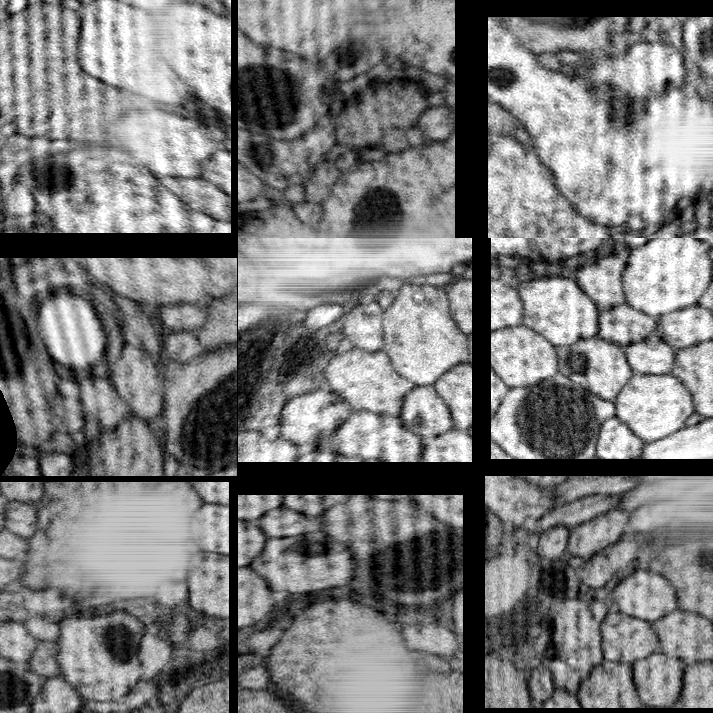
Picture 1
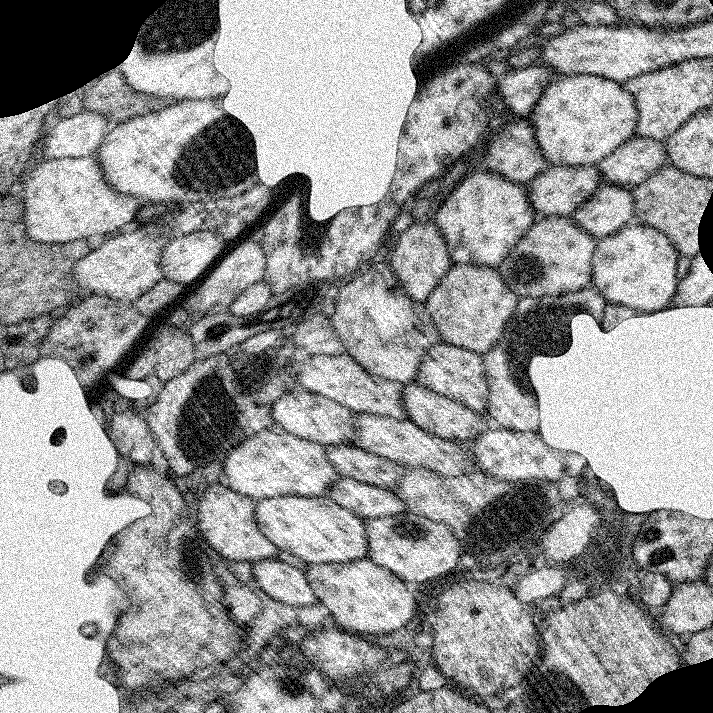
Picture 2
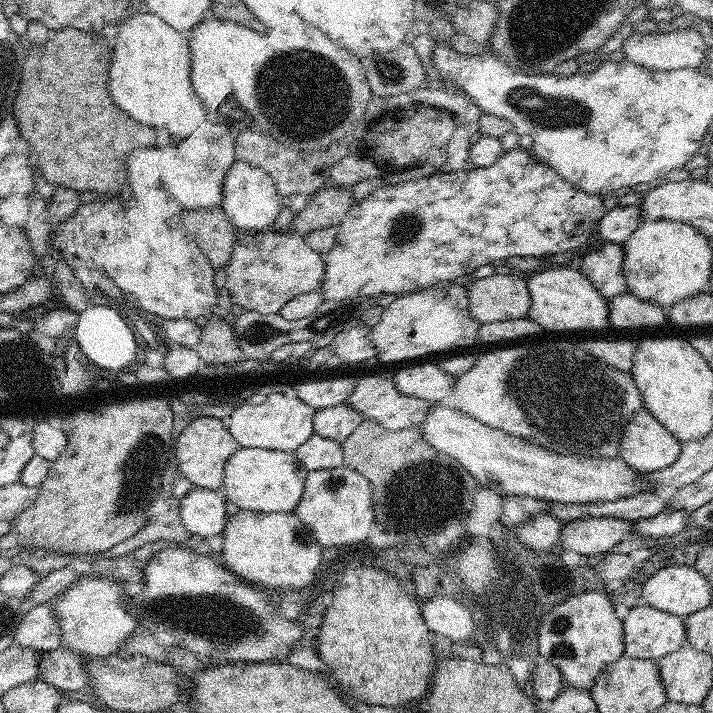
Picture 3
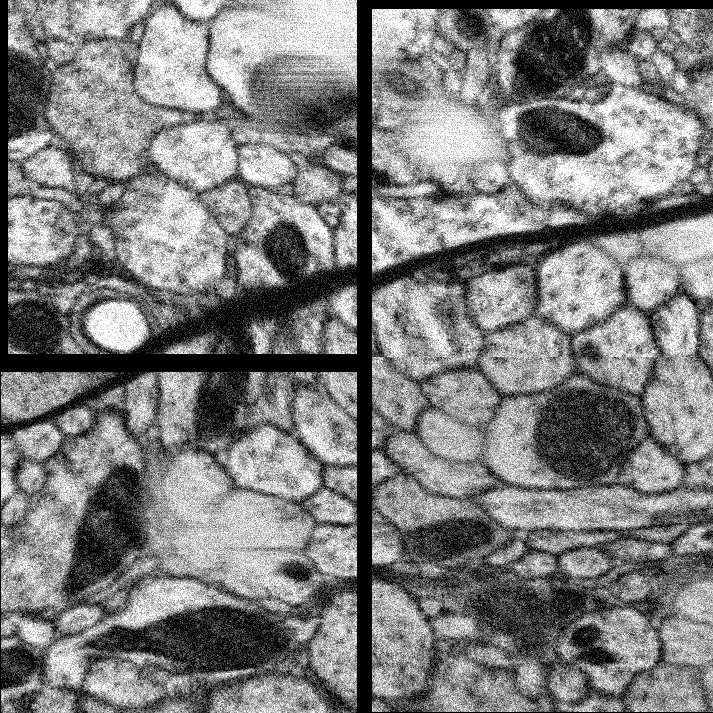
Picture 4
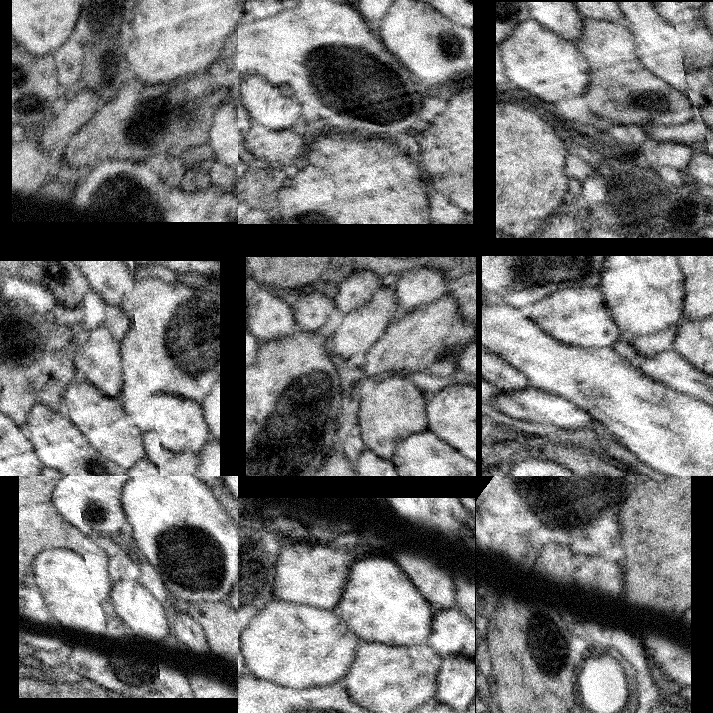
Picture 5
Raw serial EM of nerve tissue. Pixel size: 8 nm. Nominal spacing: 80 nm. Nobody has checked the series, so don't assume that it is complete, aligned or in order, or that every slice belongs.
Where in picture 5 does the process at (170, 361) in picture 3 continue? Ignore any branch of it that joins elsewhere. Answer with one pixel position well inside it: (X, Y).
(421, 286)

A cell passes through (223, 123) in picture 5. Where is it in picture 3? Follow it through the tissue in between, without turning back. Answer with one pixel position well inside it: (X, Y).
(675, 51)

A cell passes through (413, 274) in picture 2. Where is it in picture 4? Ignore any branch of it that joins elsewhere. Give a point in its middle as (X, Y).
(494, 301)

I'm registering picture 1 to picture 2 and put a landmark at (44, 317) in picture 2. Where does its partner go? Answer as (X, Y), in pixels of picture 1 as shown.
(65, 143)

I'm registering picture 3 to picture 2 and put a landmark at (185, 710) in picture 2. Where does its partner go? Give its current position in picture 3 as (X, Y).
(31, 567)

